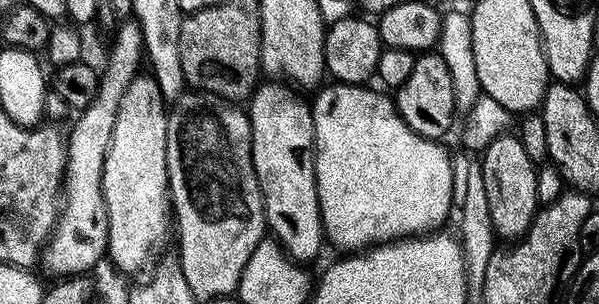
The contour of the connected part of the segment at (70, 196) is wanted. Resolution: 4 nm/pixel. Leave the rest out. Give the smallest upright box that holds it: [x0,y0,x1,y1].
[42,19,145,278]

